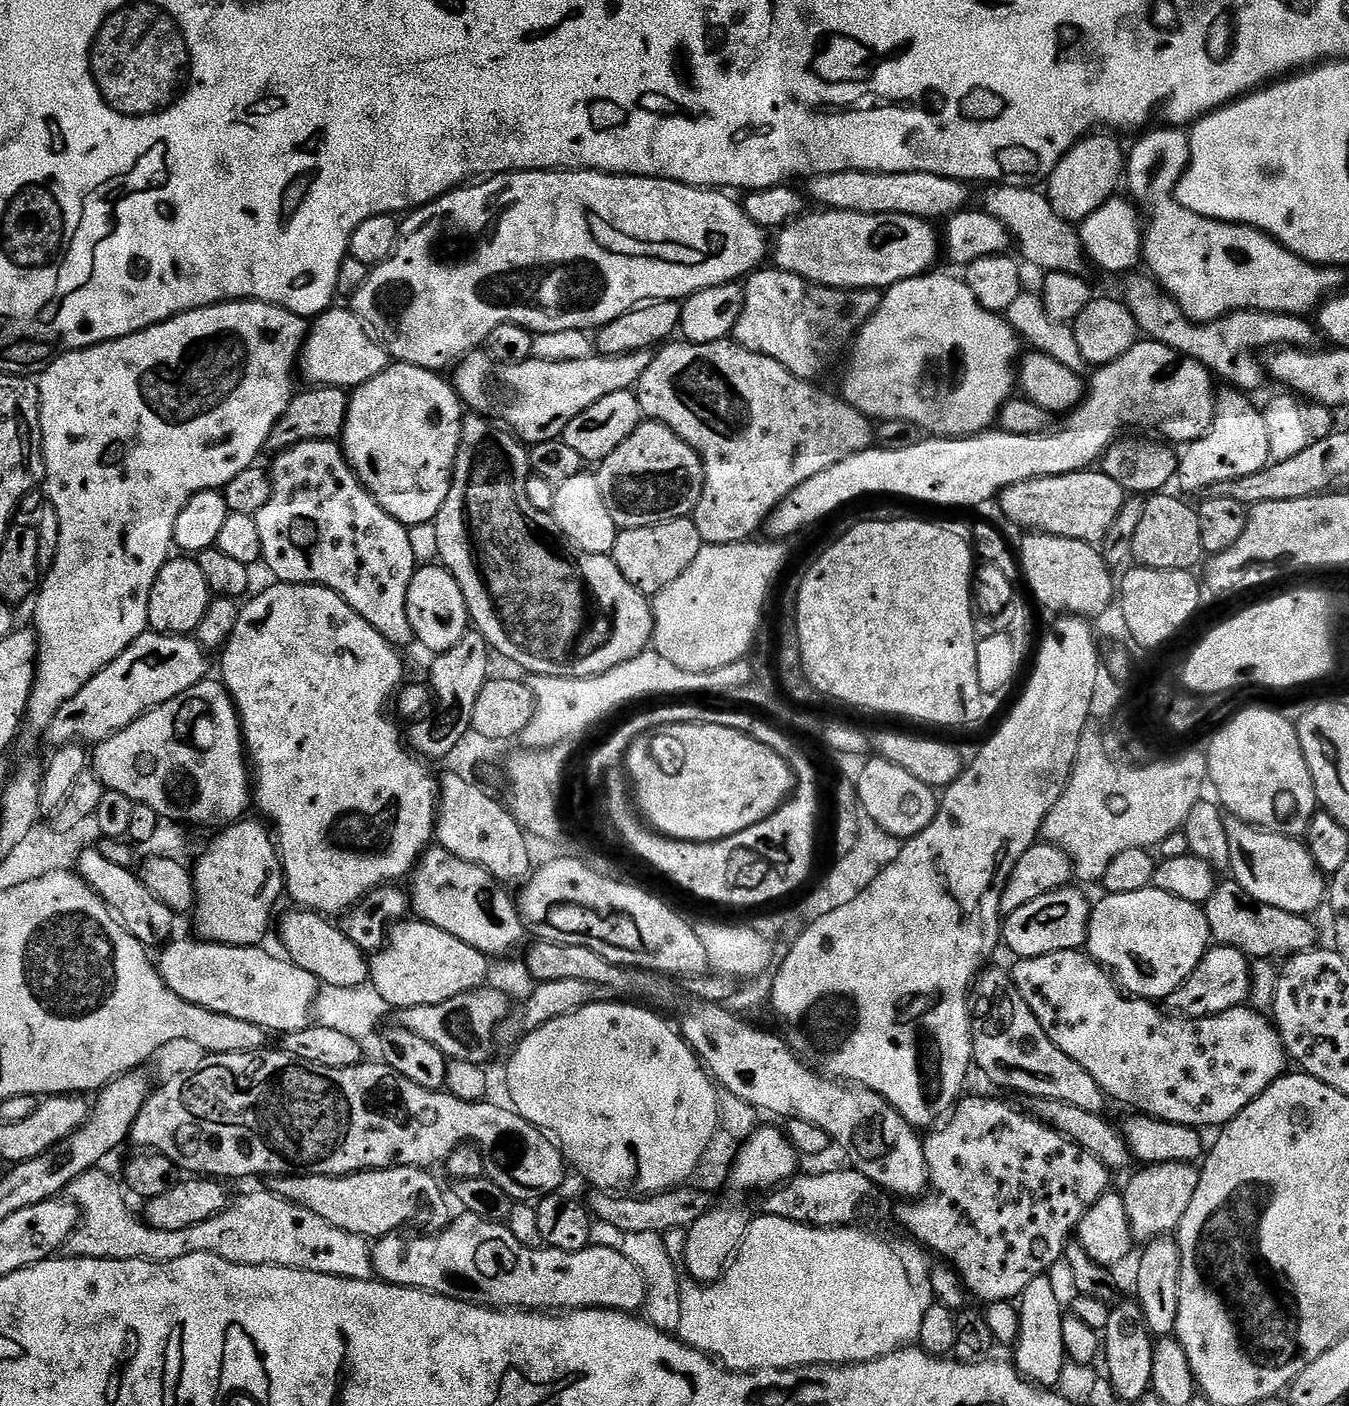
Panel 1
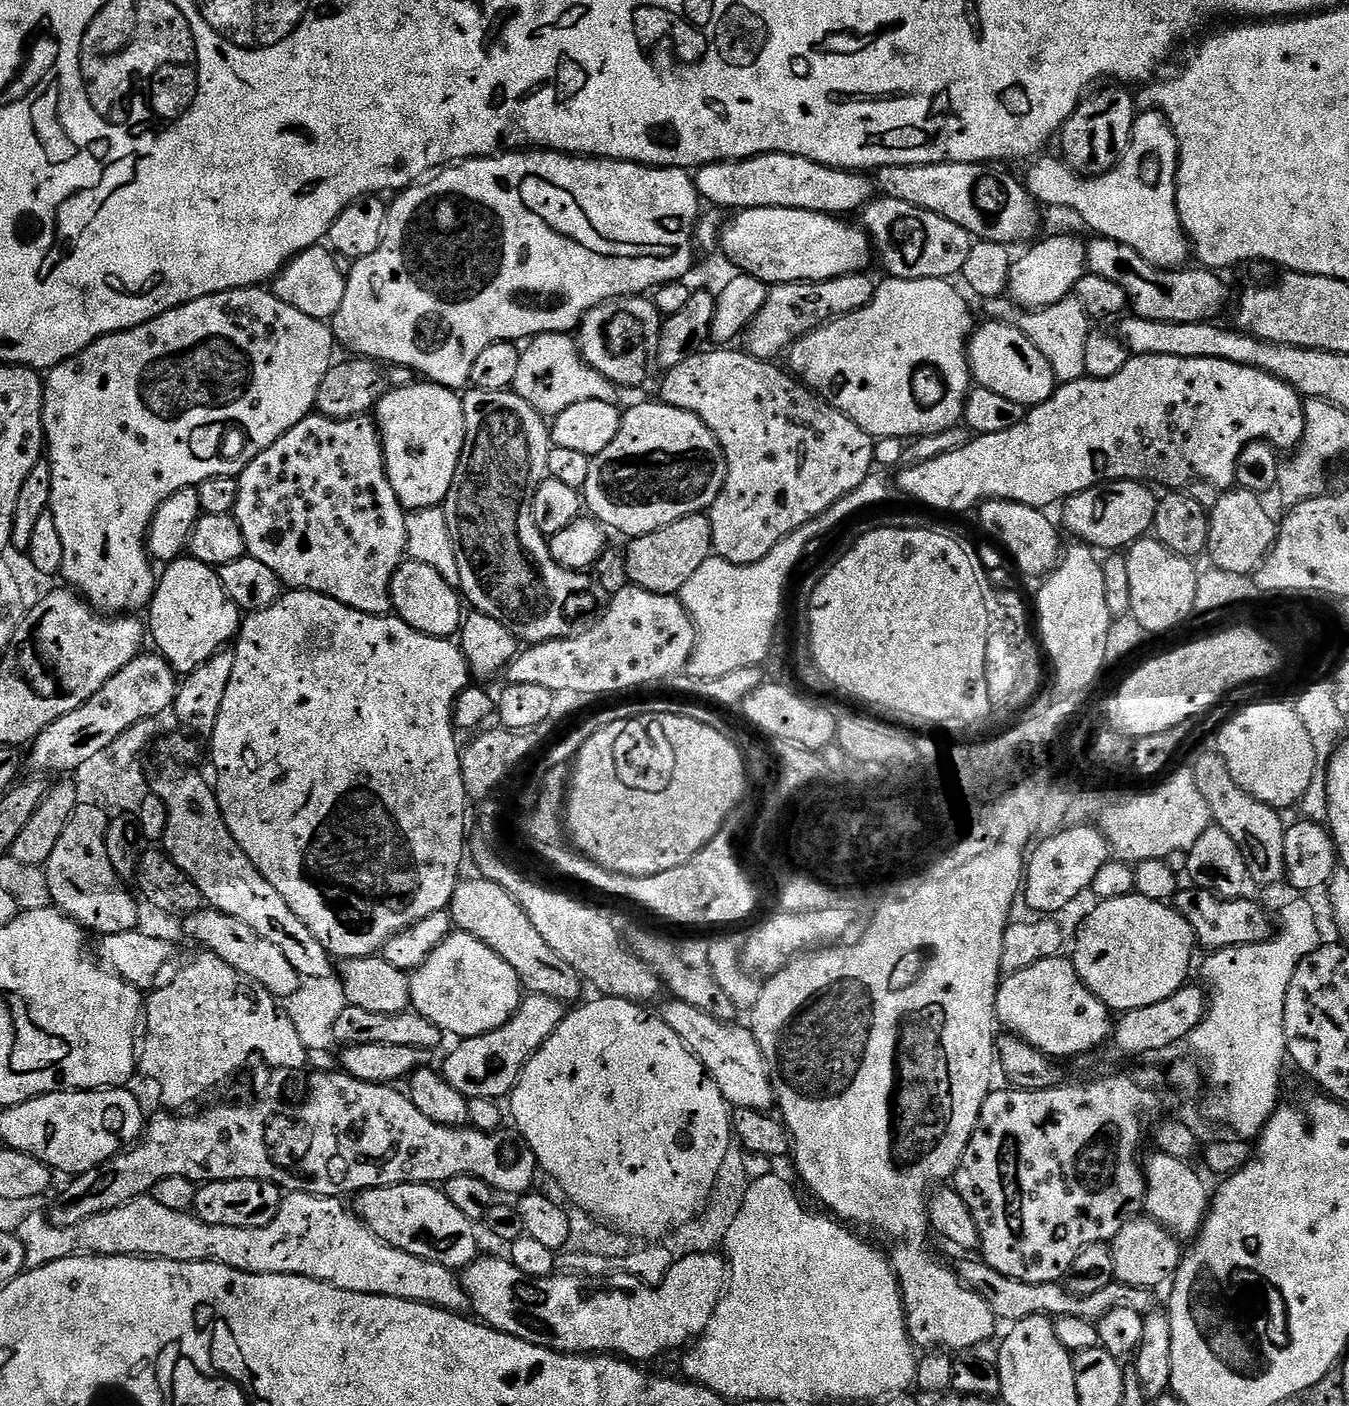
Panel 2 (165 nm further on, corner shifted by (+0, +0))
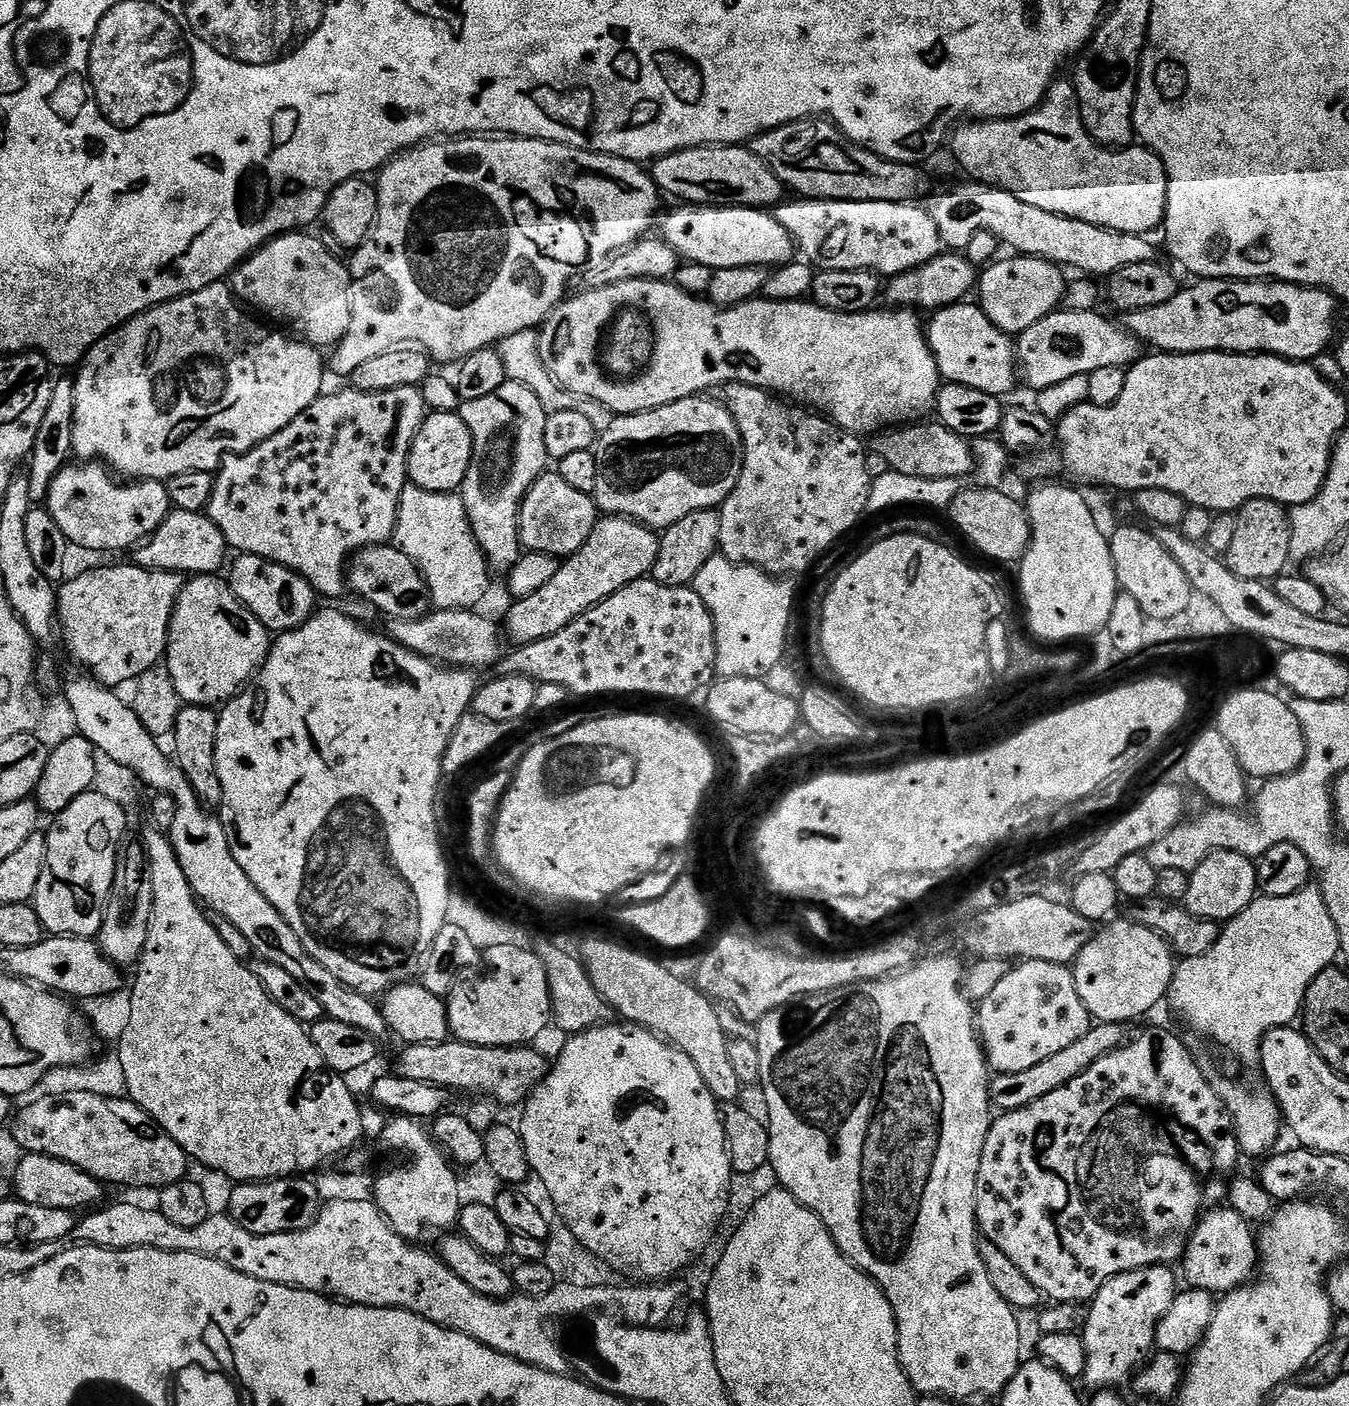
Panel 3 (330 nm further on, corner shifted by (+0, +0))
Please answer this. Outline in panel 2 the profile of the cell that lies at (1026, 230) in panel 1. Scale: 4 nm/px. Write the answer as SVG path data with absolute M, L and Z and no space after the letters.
M987 164L890 166L879 169L874 180L885 197L910 202L922 210L950 218L954 226L962 226L962 230L972 233L977 241L989 240L1009 246L1020 244L1023 240L1035 241L1036 231L1040 228L1041 205L1021 181L1019 184L1014 177L994 169Z

